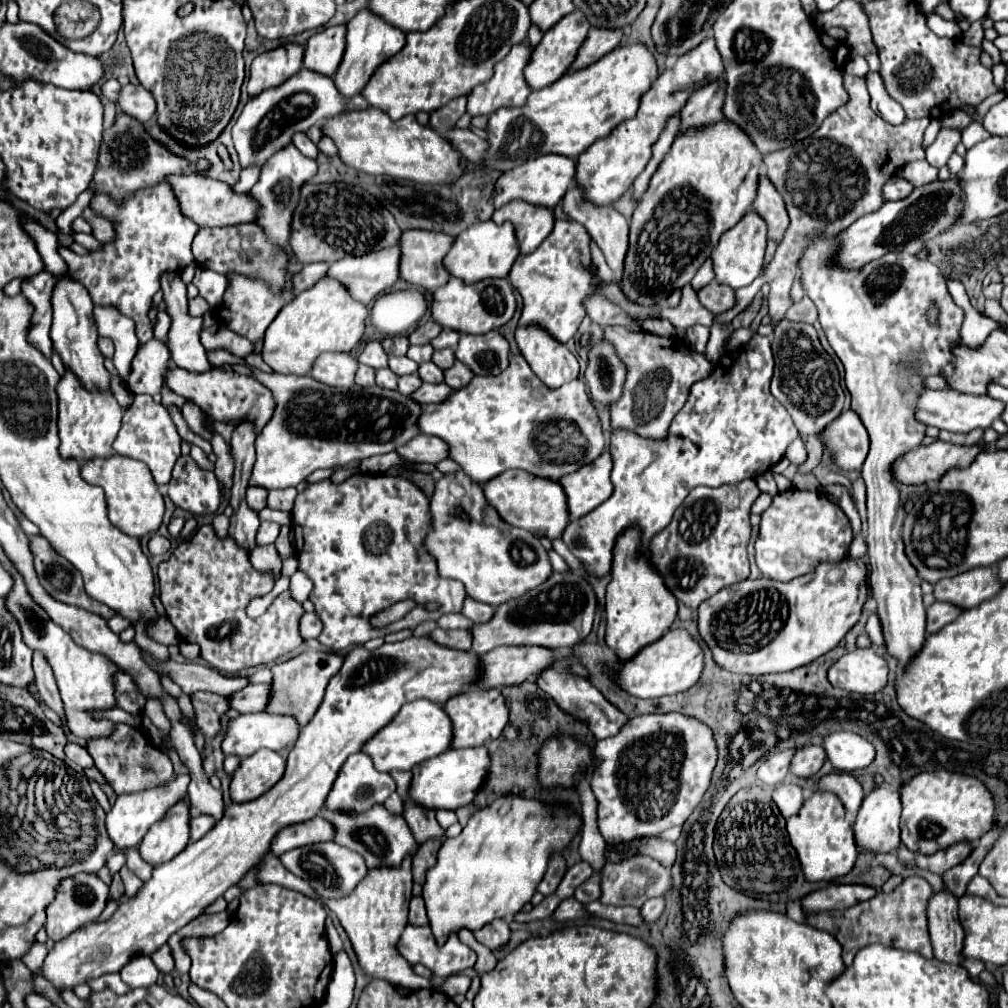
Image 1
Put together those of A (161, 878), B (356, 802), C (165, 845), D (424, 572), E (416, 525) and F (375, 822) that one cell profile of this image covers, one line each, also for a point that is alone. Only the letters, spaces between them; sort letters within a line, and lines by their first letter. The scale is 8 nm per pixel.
A
B
C
D E
F

